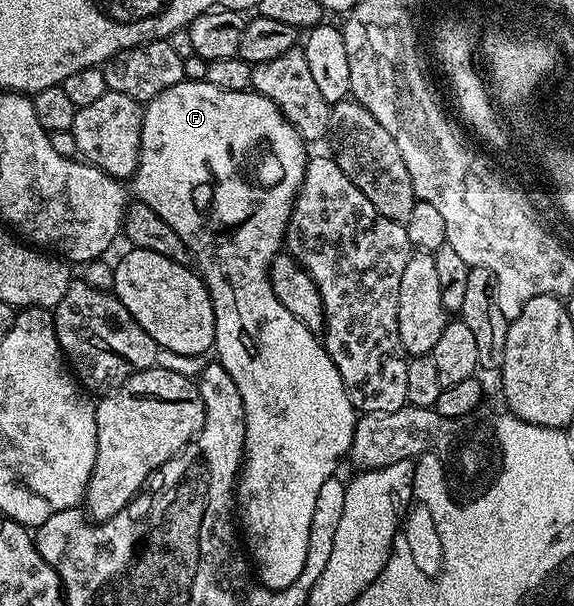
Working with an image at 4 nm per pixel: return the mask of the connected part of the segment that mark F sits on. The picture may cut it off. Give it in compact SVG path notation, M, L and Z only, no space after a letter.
M183 81L159 92L159 96L144 103L144 108L141 155L137 172L131 179L134 194L132 197L150 206L159 216L163 216L163 220L167 220L167 224L171 224L171 228L175 228L175 236L179 236L179 240L187 244L195 266L197 262L196 269L200 273L201 281L209 290L215 312L215 358L223 368L227 368L231 380L235 380L235 388L239 388L239 396L243 396L245 409L245 452L235 487L235 510L239 515L240 529L247 539L247 554L251 559L256 581L268 590L282 590L295 584L295 580L299 580L299 576L305 573L307 544L311 540L311 516L315 516L315 500L319 500L319 488L323 488L323 480L338 473L337 465L340 464L341 457L344 459L349 453L359 417L358 411L354 410L347 396L347 388L343 388L343 376L339 376L339 368L335 368L331 356L325 351L324 341L295 316L291 316L287 308L283 308L269 283L269 266L273 263L273 257L282 253L285 229L293 211L293 202L297 199L297 193L303 184L307 143L299 136L296 128L285 119L279 107L267 96L258 94L252 88L227 92L223 88L215 88L215 84L206 81Z

